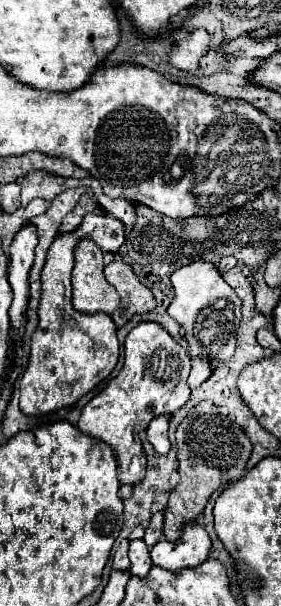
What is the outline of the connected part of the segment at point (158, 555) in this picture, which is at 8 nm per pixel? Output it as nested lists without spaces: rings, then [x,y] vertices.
[[[189,522],[183,528],[181,538],[177,542],[171,544],[165,538],[161,538],[151,550],[151,560],[155,566],[165,570],[195,568],[207,560],[209,550],[211,550],[211,540],[205,528],[197,522]]]

